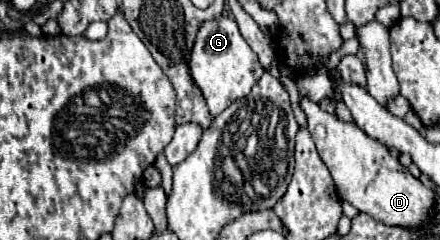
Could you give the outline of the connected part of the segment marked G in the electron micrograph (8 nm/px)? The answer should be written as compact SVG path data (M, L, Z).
M221 16L201 24L189 56L189 74L193 84L201 90L205 104L209 108L209 114L213 118L221 114L237 98L247 96L263 72L265 70L261 68L257 54L243 40L237 28L237 22L233 18Z

